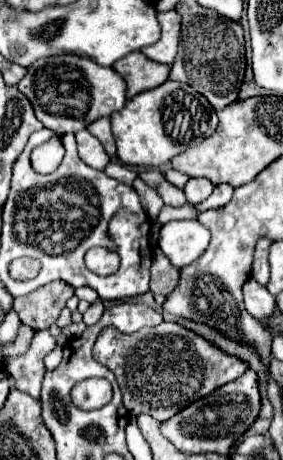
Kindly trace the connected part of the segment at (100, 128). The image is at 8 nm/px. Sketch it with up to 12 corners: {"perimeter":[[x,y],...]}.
{"perimeter":[[98,118],[88,132],[102,142],[108,156],[116,154],[110,120]]}

